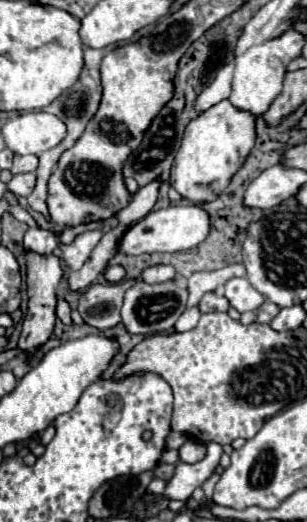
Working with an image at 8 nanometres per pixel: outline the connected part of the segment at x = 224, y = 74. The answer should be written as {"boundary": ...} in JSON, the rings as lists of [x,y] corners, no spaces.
{"boundary":[[[227,63],[225,67],[221,67],[219,73],[217,73],[217,77],[213,79],[213,83],[211,83],[205,91],[199,93],[199,97],[197,97],[197,101],[195,101],[195,111],[197,111],[197,113],[203,113],[203,111],[207,111],[209,107],[217,105],[219,101],[229,99],[229,95],[231,95],[233,69],[235,69],[233,63]]]}

